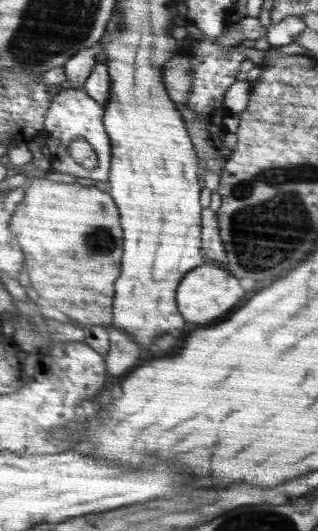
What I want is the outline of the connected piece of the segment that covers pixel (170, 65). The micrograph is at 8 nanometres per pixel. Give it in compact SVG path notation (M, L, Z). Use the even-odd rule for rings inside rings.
M176 55L170 59L161 68L167 95L173 102L185 104L189 93L193 87L193 73L191 70L191 55L179 56Z

